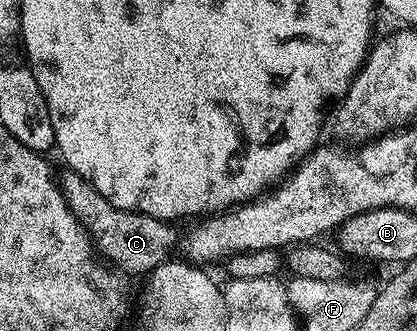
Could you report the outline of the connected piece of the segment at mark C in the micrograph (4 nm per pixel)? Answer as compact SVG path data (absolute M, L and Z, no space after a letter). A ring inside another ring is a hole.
M65 171L62 177L60 174L59 188L65 194L69 210L77 216L78 224L95 246L96 252L110 266L116 267L122 274L147 275L155 266L166 260L165 248L169 245L170 229L166 222L151 215L116 209L114 205L107 203L107 199L103 199L103 195L99 195L99 191L95 191L95 187L91 187L91 183L87 183L78 173L72 171Z

